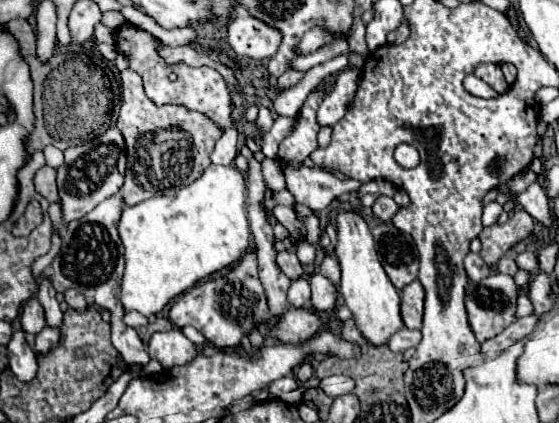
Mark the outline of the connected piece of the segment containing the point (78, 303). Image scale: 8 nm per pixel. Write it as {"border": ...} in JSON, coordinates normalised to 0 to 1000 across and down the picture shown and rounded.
{"border":[[[120,686],[120,690],[116,690],[116,709],[120,709],[120,719],[123,719],[127,728],[134,728],[134,733],[152,733],[152,728],[156,728],[152,700],[148,700],[145,690],[138,690],[138,686]]]}

